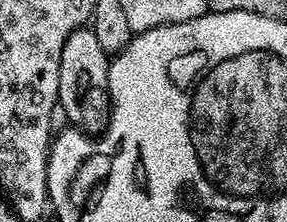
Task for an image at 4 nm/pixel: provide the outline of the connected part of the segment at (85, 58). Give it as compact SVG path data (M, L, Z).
M84 25L78 27L73 33L69 33L69 41L65 41L65 49L61 49L61 69L59 70L59 104L65 109L65 117L68 124L74 130L84 131L86 135L98 137L106 131L107 127L111 124L111 90L109 89L109 69L111 68L111 59L105 49L101 49L100 42L97 41L97 33L91 31L90 26Z

